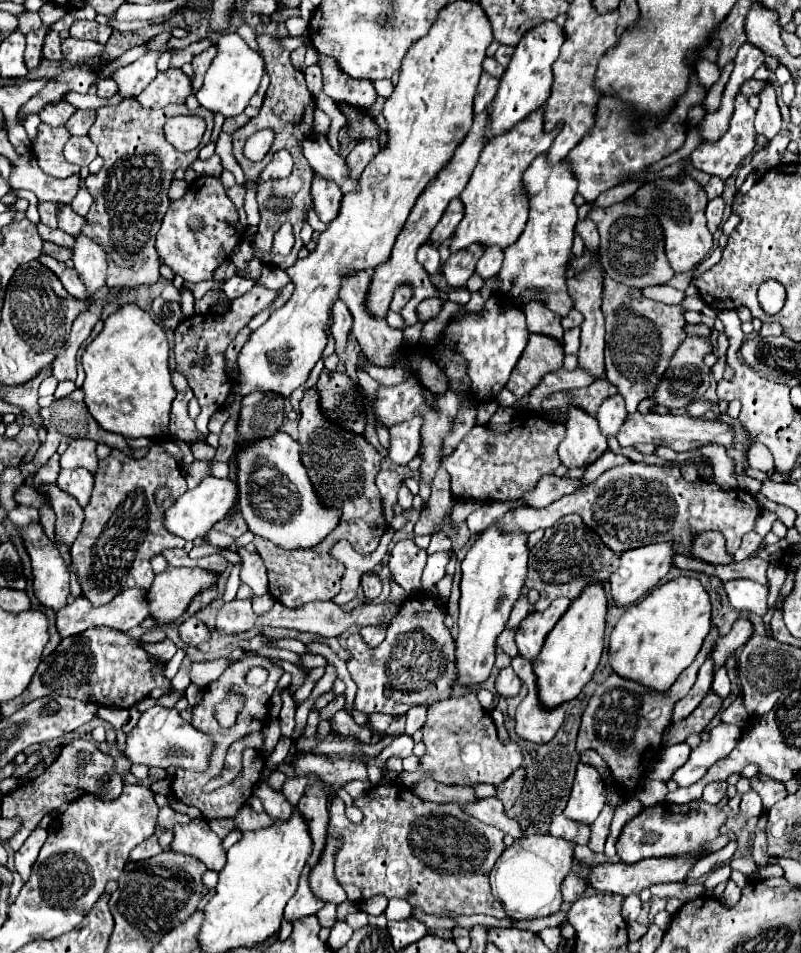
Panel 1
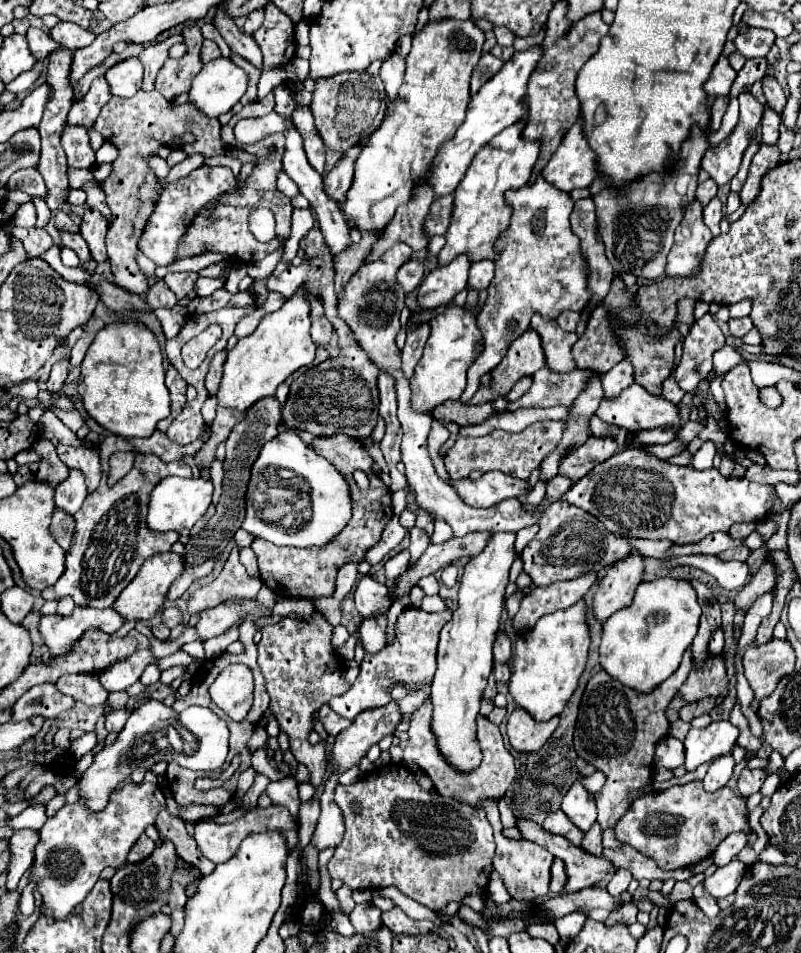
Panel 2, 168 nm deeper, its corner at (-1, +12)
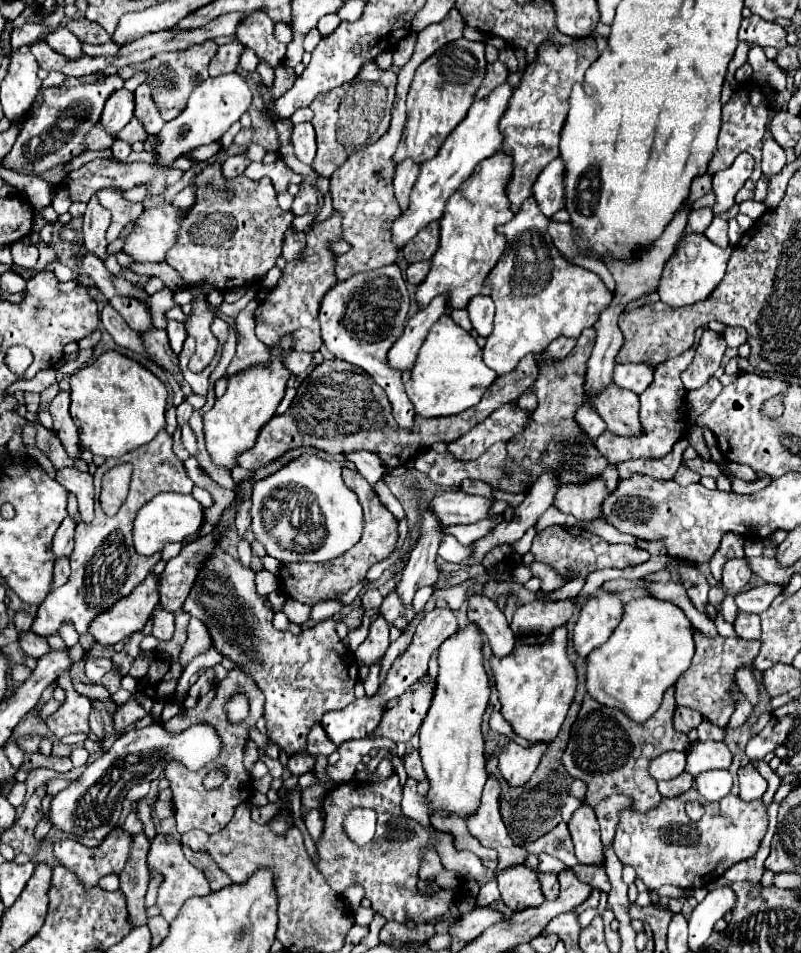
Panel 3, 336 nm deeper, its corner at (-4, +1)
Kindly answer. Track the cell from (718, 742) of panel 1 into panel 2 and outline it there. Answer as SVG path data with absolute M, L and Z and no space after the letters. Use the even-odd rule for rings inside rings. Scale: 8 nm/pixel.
M718 720L706 728L690 728L684 748L686 748L686 770L696 770L704 762L716 756L728 754L738 738L738 728L728 720Z

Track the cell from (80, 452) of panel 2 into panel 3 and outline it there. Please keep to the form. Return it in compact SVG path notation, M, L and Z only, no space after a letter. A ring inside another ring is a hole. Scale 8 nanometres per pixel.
M67 467L57 471L57 481L77 497L81 521L91 523L93 521L93 477L89 473L81 473L75 467Z

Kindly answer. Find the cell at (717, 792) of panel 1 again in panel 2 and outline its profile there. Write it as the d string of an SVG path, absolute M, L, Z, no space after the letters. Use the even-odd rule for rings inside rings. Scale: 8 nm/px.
M730 754L720 756L718 760L714 760L712 766L708 768L706 778L704 778L704 790L716 792L718 788L726 786L726 782L732 776L732 770L734 770L734 758Z

